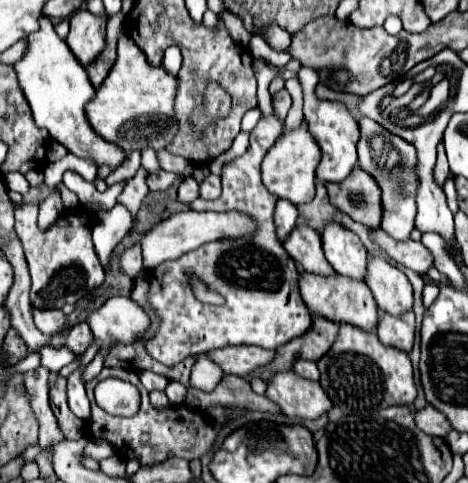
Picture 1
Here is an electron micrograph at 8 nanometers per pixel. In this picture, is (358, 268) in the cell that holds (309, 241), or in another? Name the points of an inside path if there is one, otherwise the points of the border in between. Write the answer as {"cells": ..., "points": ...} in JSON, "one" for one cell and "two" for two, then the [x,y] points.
{"cells":"two","points":[[319,233],[322,241],[322,250],[324,251],[326,260],[328,260],[328,262],[332,265],[332,268],[334,268],[334,270],[337,273]]}

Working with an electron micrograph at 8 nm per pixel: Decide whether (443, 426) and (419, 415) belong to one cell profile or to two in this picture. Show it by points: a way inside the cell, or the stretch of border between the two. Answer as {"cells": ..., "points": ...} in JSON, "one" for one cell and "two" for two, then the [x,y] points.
{"cells":"one","points":[[432,420]]}

